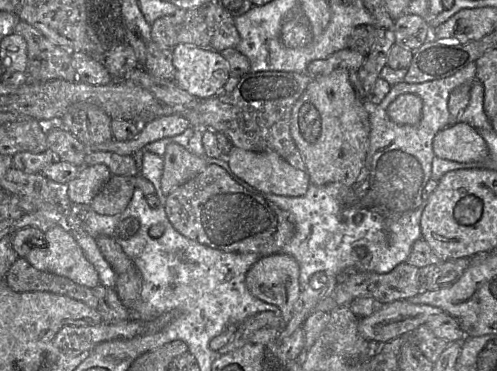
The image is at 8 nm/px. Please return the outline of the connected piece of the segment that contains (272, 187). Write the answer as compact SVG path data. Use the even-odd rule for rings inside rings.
M234 147L227 157L227 162L239 178L264 193L299 197L306 194L311 184L307 172L294 168L274 151L255 152Z

